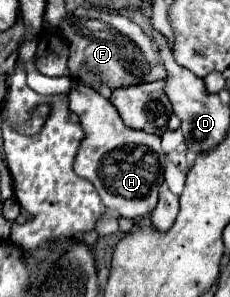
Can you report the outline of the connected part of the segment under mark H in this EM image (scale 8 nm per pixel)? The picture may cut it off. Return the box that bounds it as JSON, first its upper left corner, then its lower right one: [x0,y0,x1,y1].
[69,85,165,219]

